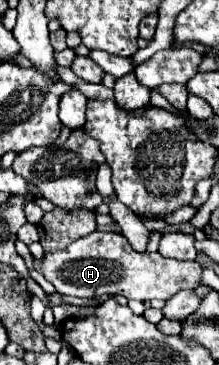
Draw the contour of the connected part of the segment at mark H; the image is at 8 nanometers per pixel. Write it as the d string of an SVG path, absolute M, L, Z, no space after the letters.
M94 230L78 238L68 248L58 252L44 252L42 260L34 258L38 270L60 294L78 298L96 298L102 294L122 294L128 300L150 302L152 298L170 300L180 290L196 290L200 286L202 266L198 262L178 262L162 258L158 252L134 252L122 234Z

